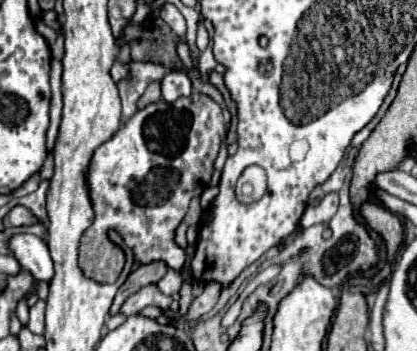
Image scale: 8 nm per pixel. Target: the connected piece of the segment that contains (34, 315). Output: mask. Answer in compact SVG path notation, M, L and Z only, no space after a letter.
M39 299L33 307L29 307L27 327L31 329L31 333L43 335L43 331L45 331L45 301L43 299Z

